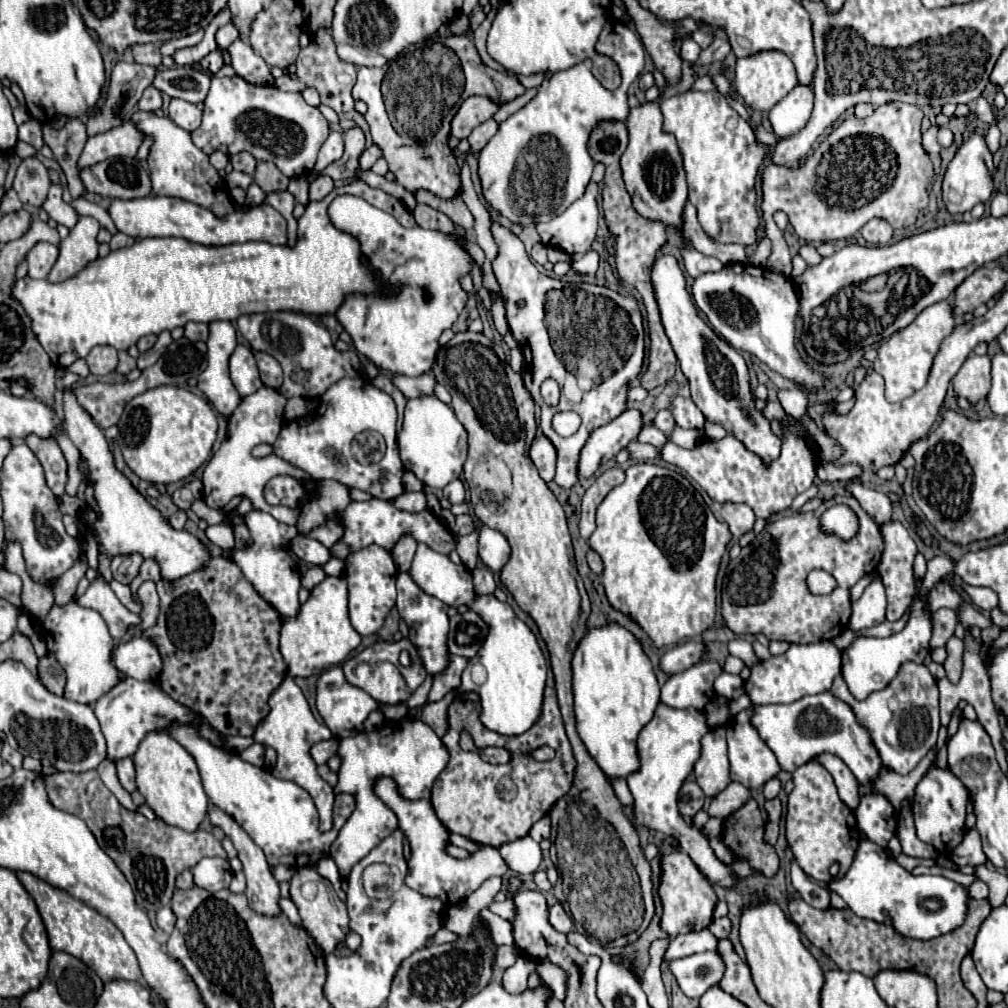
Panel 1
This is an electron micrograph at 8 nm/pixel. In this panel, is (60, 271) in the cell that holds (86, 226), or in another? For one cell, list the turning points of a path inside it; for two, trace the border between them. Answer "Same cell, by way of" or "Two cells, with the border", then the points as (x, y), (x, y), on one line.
Same cell, by way of (68, 248)

